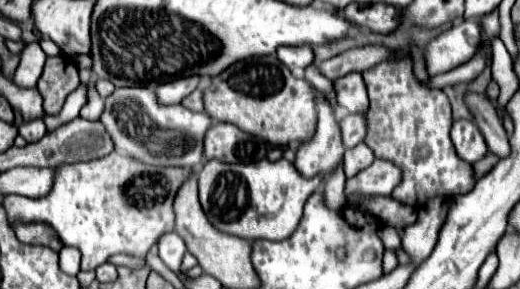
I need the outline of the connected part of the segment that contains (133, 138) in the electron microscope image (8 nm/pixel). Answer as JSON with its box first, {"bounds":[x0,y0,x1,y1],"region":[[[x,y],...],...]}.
{"bounds":[100,88,214,168],"region":[[[148,88],[114,90],[114,94],[106,98],[106,108],[100,120],[102,124],[106,124],[108,132],[112,132],[116,152],[122,152],[126,156],[136,156],[136,160],[144,160],[148,164],[168,164],[168,166],[182,166],[182,168],[198,168],[204,162],[204,136],[214,122],[206,112],[192,112],[182,104],[176,106],[156,104],[156,96]]]}

